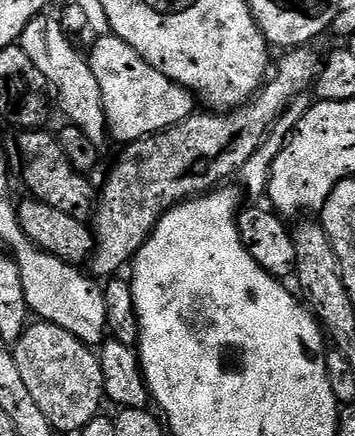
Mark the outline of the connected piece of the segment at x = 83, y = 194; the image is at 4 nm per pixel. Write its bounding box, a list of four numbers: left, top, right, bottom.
[16,128,97,222]

